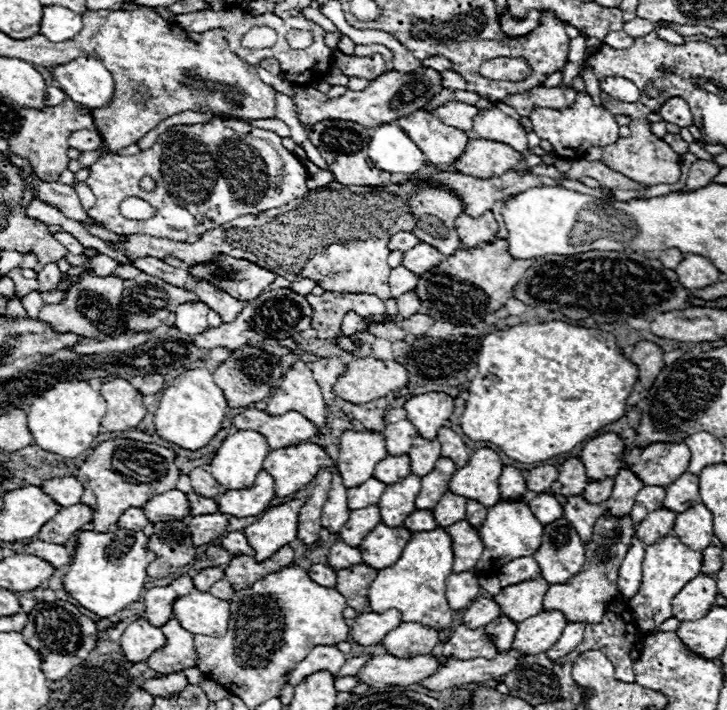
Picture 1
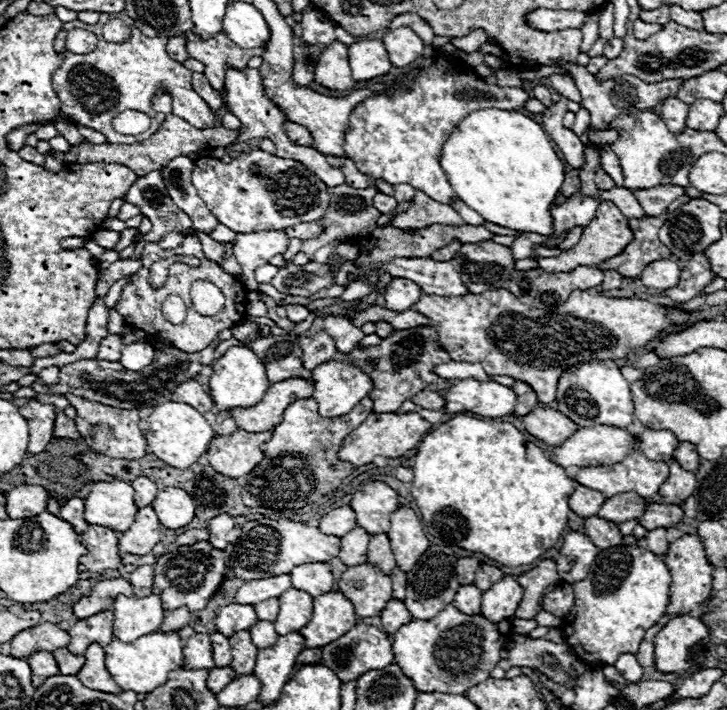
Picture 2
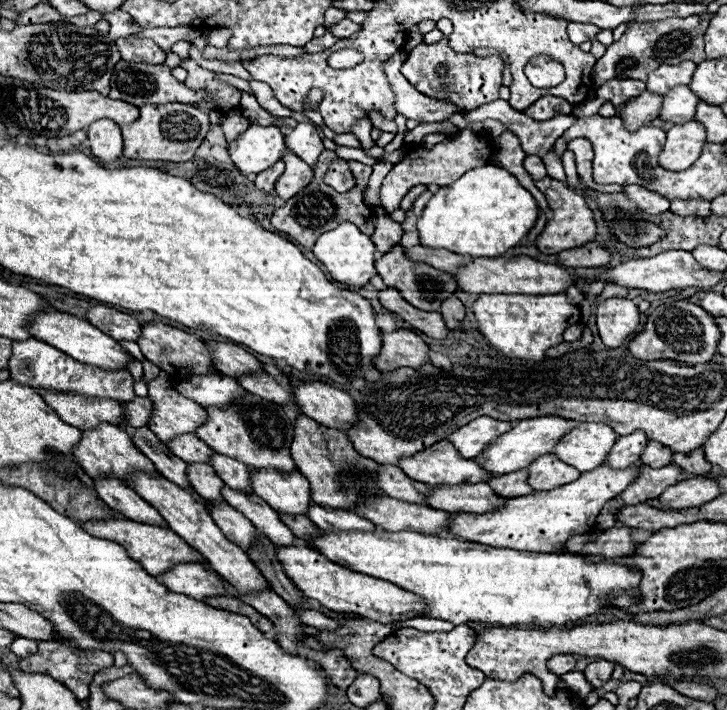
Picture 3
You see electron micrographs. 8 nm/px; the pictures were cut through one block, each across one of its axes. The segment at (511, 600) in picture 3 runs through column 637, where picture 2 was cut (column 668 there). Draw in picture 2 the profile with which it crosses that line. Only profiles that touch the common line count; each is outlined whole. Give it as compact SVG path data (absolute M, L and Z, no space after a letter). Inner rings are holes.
M614 546L598 554L588 578L572 584L576 606L562 618L562 632L578 658L596 664L614 664L620 654L636 652L646 630L664 614L668 604L670 572L664 560L640 546Z

